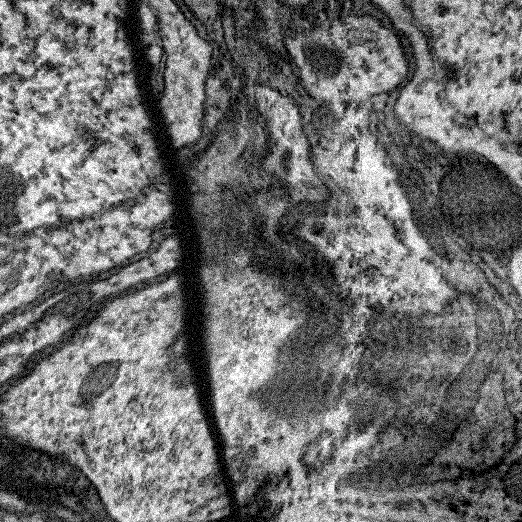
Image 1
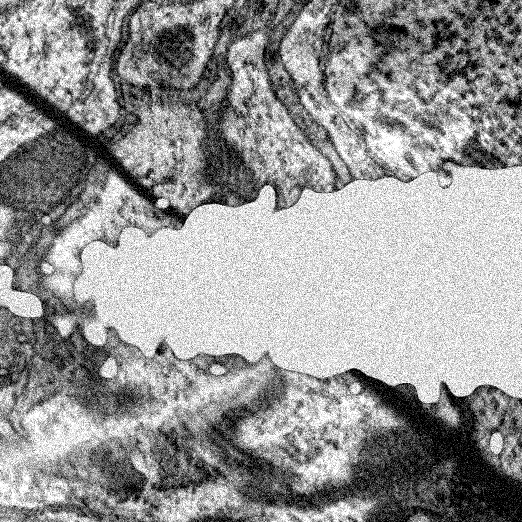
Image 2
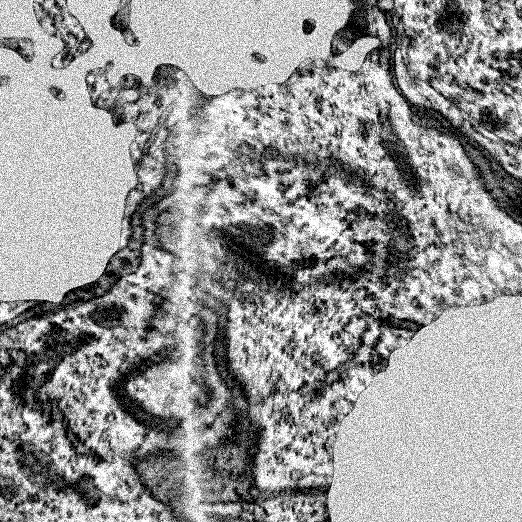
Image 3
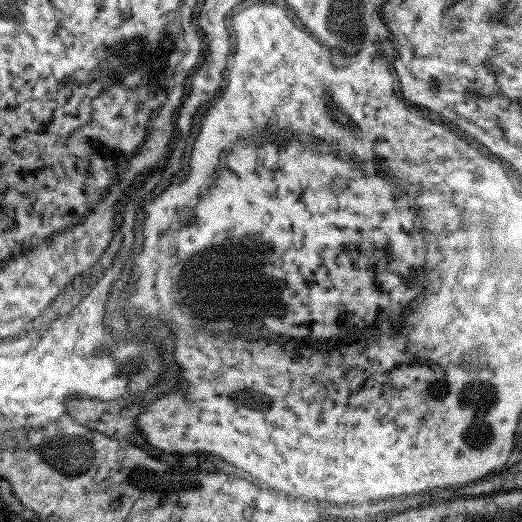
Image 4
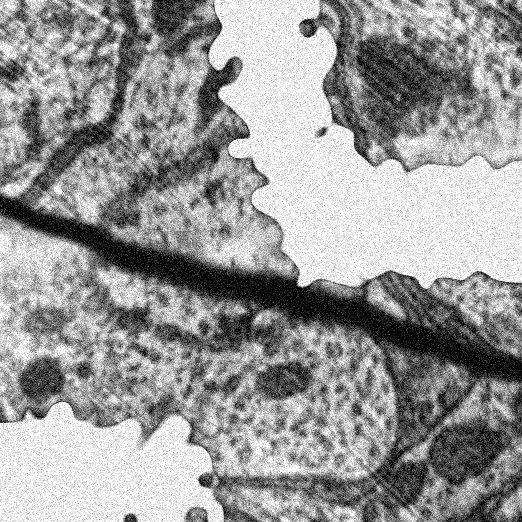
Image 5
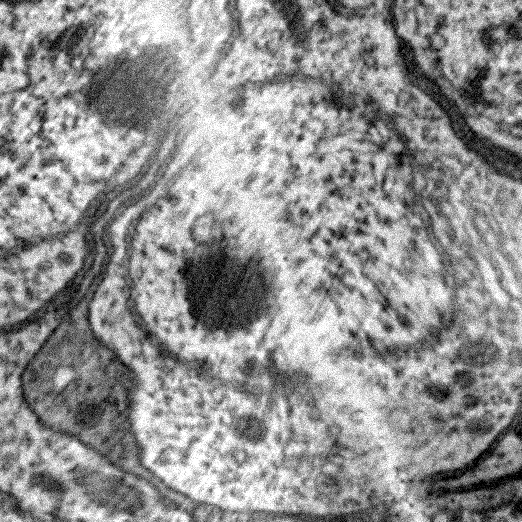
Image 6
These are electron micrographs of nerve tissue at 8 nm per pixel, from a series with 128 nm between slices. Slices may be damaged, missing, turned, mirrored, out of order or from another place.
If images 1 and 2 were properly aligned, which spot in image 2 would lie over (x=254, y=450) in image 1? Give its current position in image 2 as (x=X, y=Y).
(x=231, y=442)

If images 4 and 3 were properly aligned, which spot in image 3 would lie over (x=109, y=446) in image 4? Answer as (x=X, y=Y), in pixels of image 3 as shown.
(x=120, y=485)

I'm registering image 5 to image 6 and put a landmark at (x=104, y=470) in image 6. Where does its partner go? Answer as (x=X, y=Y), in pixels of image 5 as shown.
(x=423, y=440)

